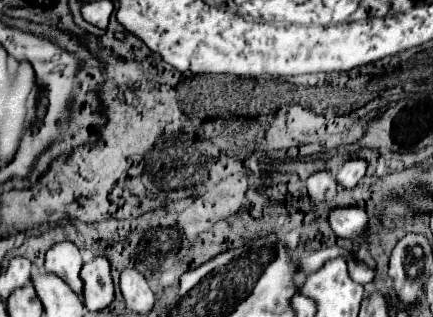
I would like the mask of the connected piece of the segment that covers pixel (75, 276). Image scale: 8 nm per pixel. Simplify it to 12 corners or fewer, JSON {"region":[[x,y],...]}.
{"region":[[72,242],[46,252],[46,272],[82,294],[82,254]]}

